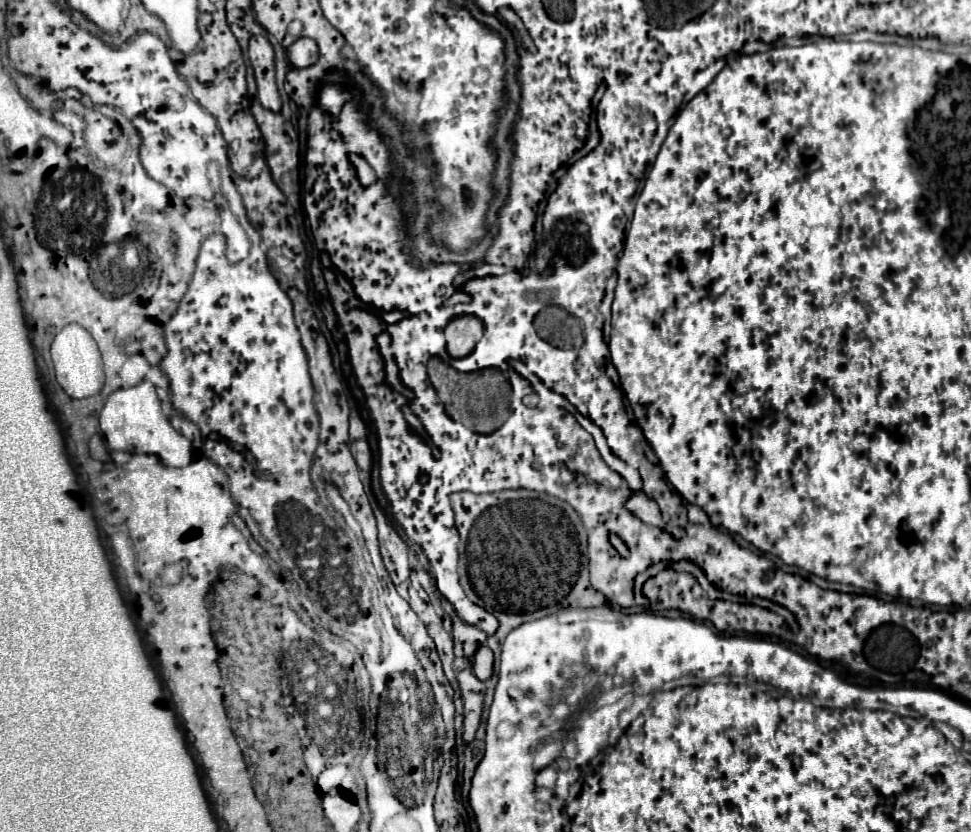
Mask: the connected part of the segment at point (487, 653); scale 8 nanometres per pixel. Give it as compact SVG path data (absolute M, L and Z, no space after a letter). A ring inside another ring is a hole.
M481 645L481 647L477 649L477 653L473 655L471 663L473 663L473 673L475 673L481 681L489 679L491 673L493 673L493 651L491 651L487 645Z

